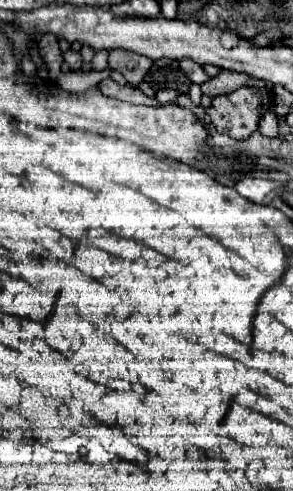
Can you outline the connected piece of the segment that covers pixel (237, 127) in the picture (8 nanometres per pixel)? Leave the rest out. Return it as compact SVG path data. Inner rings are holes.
M239 87L233 93L219 95L213 99L213 105L207 109L207 115L211 117L211 125L219 131L225 133L237 141L247 139L253 131L259 127L259 119L271 109L271 93L265 87Z

